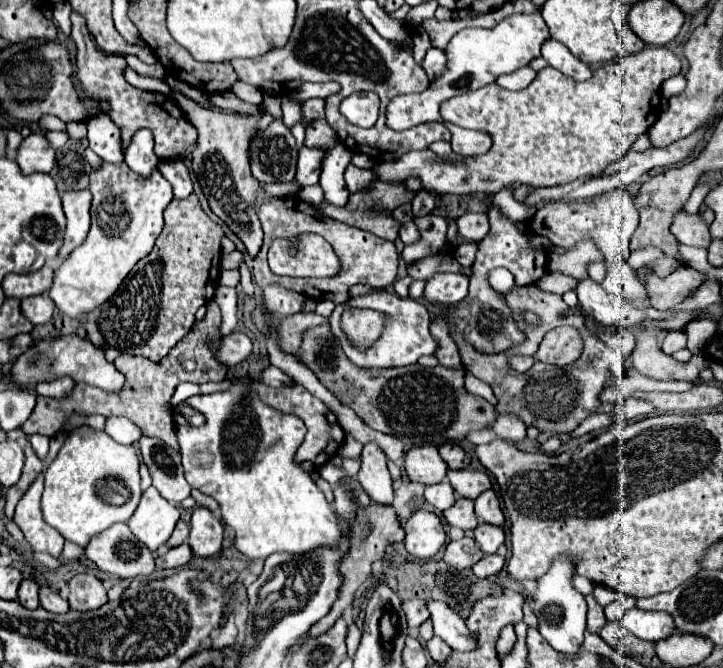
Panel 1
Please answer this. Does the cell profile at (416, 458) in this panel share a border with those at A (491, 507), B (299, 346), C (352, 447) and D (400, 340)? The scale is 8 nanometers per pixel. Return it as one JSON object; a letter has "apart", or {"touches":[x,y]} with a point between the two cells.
{"A":"apart","B":{"touches":[423,445]},"C":"apart","D":"apart"}

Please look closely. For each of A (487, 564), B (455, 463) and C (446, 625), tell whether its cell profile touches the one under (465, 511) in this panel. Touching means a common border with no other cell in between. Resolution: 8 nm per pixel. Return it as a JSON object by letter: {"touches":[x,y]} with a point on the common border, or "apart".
{"A":"apart","B":"apart","C":"apart"}

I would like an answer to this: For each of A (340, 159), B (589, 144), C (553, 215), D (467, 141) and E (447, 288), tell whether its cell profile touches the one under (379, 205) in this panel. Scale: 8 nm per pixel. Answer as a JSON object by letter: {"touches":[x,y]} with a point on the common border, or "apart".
{"A":{"touches":[336,206]},"B":{"touches":[389,182]},"C":"apart","D":"apart","E":"apart"}

